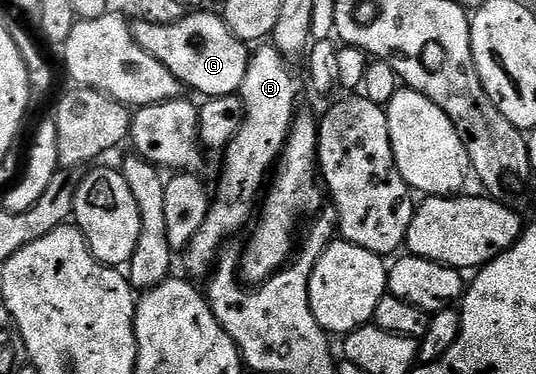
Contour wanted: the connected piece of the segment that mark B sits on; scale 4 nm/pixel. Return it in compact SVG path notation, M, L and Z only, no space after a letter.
M257 47L260 48L251 52L246 77L242 77L238 92L244 102L244 124L222 152L224 164L220 167L220 184L216 191L214 187L214 198L209 202L202 227L198 229L198 233L194 233L182 255L189 276L207 276L225 246L224 238L234 234L248 218L253 218L258 200L265 190L266 180L284 152L292 120L298 114L296 102L300 99L300 79L292 72L292 67L288 64L291 62L276 47Z

